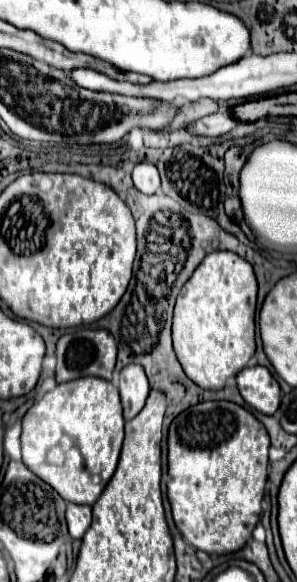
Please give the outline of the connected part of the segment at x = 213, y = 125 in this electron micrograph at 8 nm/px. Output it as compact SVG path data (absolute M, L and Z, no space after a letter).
M213 113L213 115L207 115L199 121L193 121L189 123L185 129L191 133L191 135L203 135L203 137L219 137L227 131L231 131L233 127L237 127L239 121L233 119L233 115L229 117L229 113Z

